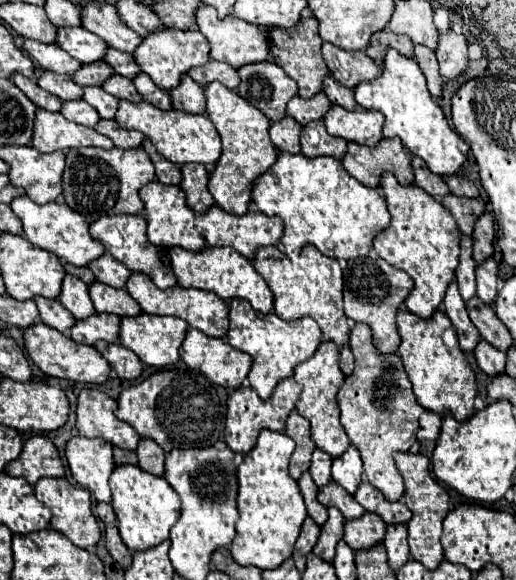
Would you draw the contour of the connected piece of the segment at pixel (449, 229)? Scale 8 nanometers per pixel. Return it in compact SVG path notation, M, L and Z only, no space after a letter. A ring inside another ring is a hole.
M385 174L381 178L381 190L385 192L391 212L391 226L385 232L377 234L373 248L383 260L399 270L405 270L413 278L415 288L413 294L409 294L405 300L405 308L419 318L431 318L431 314L439 310L447 286L455 280L461 230L453 216L421 188L413 184L401 186L393 174Z

